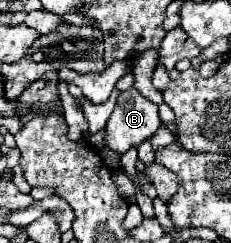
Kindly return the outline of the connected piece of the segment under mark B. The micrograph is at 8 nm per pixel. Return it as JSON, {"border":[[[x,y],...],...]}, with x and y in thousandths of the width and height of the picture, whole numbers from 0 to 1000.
{"border":[[[589,362],[511,395],[502,444],[459,510],[459,593],[537,634],[571,601],[606,601],[693,519],[684,436],[632,412]]]}

